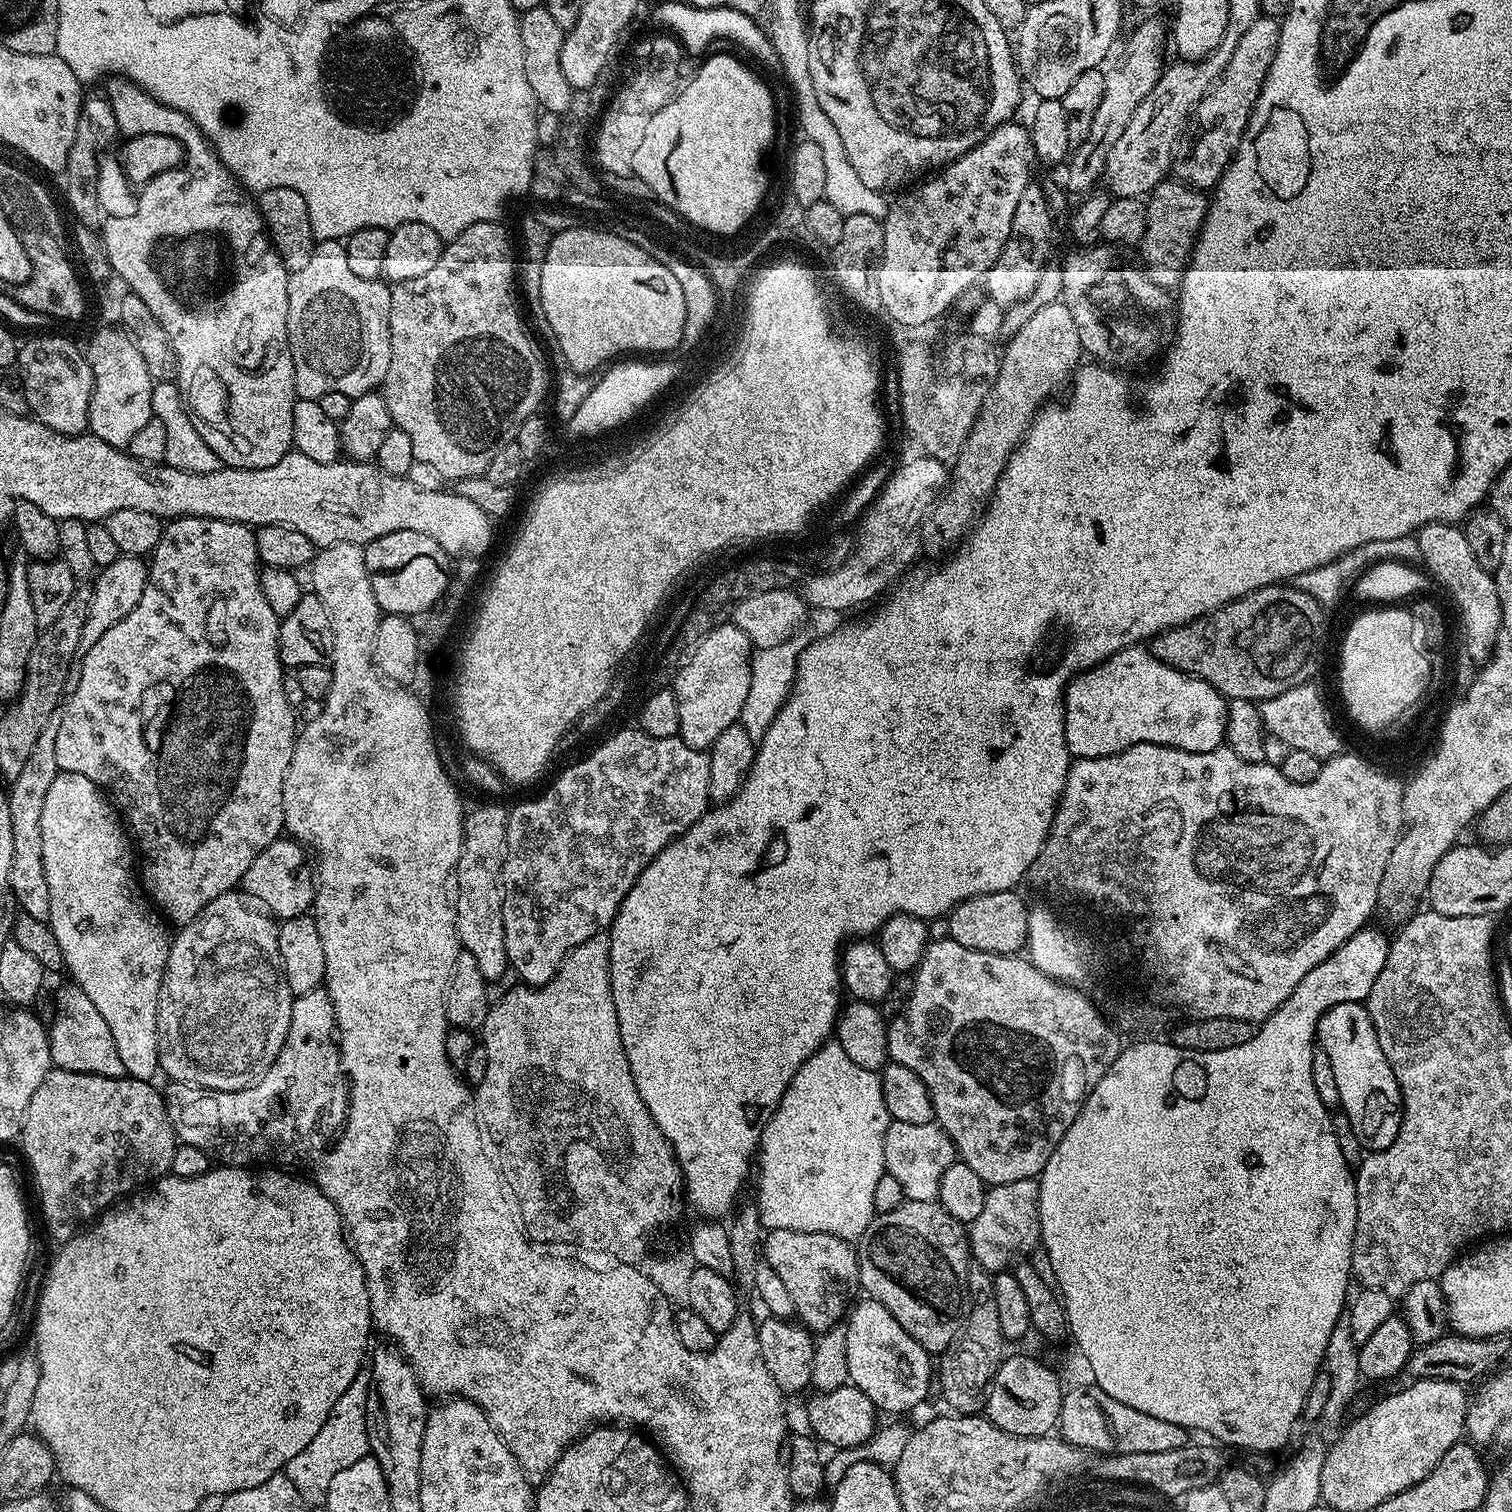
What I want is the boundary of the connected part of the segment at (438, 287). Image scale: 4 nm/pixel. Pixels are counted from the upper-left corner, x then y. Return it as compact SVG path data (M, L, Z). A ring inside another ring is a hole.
M487 220L470 226L462 234L447 241L443 245L438 262L422 278L410 278L401 284L392 284L392 297L388 321L390 322L390 370L386 370L386 378L382 385L382 395L390 410L393 425L401 428L410 438L410 446L414 446L414 458L418 462L426 462L434 466L445 481L457 482L471 476L481 476L490 466L494 454L502 450L502 446L513 443L522 426L531 416L537 415L538 407L544 400L544 387L550 384L550 376L544 373L544 364L540 361L540 352L534 341L528 337L524 329L524 320L520 317L520 308L516 305L518 296L518 260L512 257L512 244L506 233L500 229L499 223Z

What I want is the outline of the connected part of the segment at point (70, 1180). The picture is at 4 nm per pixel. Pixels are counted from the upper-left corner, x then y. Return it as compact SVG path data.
M53 1068L46 1074L42 1086L34 1090L34 1098L30 1098L24 1125L20 1128L18 1144L24 1147L24 1156L28 1159L29 1166L32 1167L33 1178L36 1179L36 1192L40 1195L40 1212L44 1215L44 1224L57 1242L71 1240L77 1232L81 1231L82 1226L87 1225L93 1218L99 1217L109 1206L137 1191L141 1186L171 1173L170 1161L174 1158L174 1150L178 1141L168 1117L168 1106L164 1102L161 1089L156 1089L154 1085L155 1083L147 1080L133 1080L127 1074L118 1078L106 1078L98 1074L78 1074L70 1070Z

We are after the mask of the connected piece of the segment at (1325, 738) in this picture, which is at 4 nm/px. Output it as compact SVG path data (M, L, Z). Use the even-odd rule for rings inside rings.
M1315 683L1299 684L1274 698L1260 704L1260 716L1269 736L1282 738L1286 746L1294 750L1306 750L1314 754L1321 762L1331 760L1341 751L1340 736L1328 717L1328 708L1320 697L1320 692L1315 688Z

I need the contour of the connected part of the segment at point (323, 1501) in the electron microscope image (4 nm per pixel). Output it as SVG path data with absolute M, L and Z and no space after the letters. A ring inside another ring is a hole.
M362 1370L356 1375L354 1382L346 1386L342 1398L334 1402L334 1410L330 1410L322 1430L314 1434L314 1442L310 1442L310 1446L306 1446L302 1454L294 1454L294 1458L290 1458L290 1462L284 1465L282 1472L294 1484L294 1489L305 1505L327 1505L328 1487L334 1474L346 1470L346 1466L354 1466L354 1462L369 1455L370 1449L366 1434L366 1398L369 1390L370 1371Z

